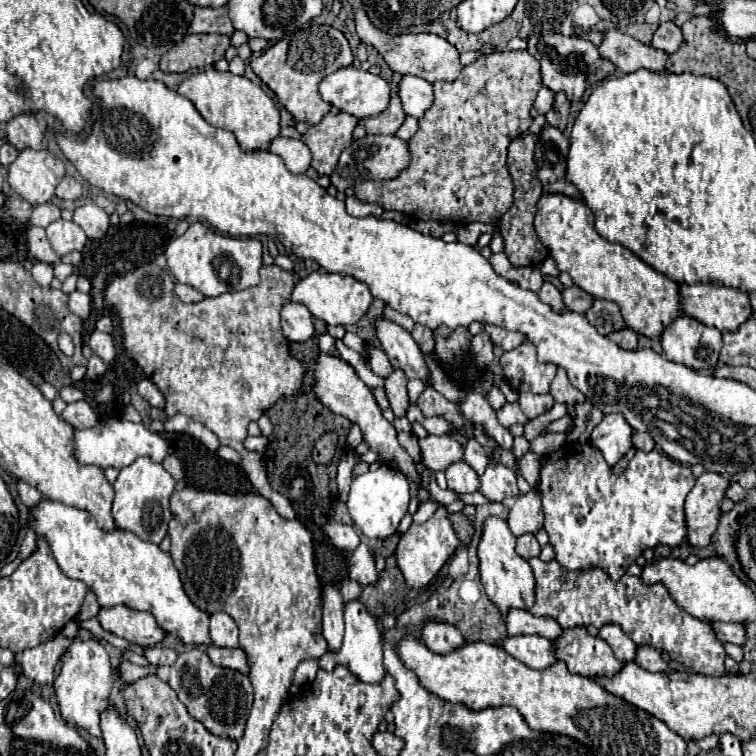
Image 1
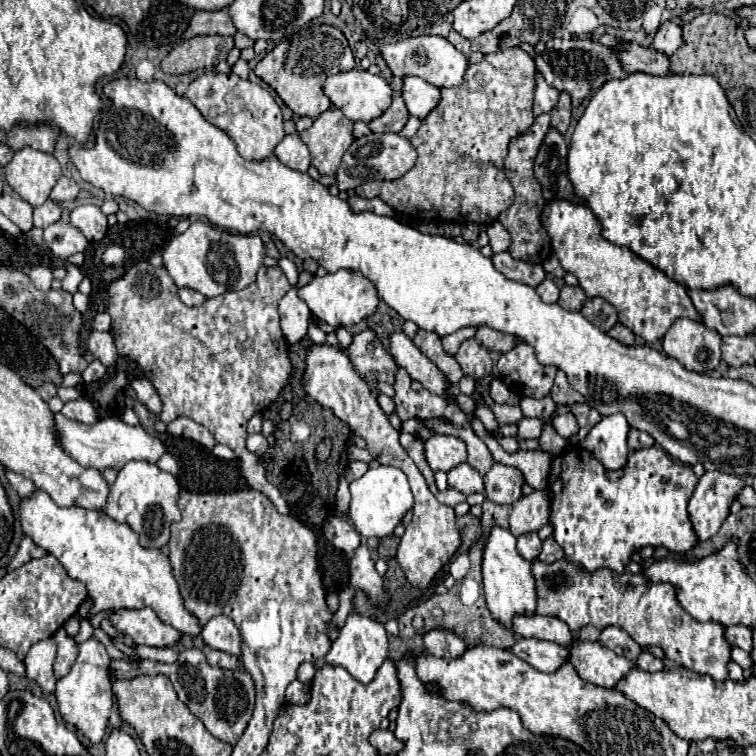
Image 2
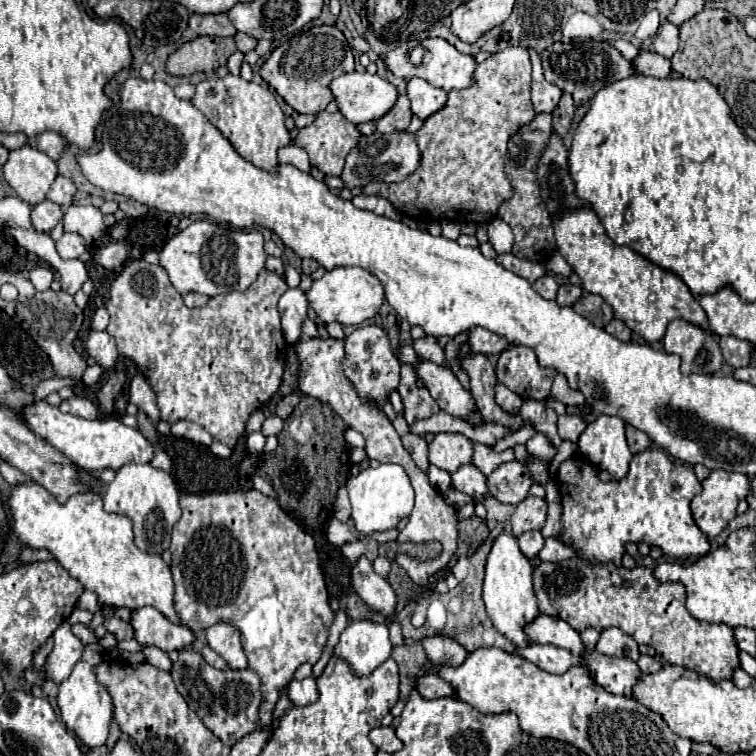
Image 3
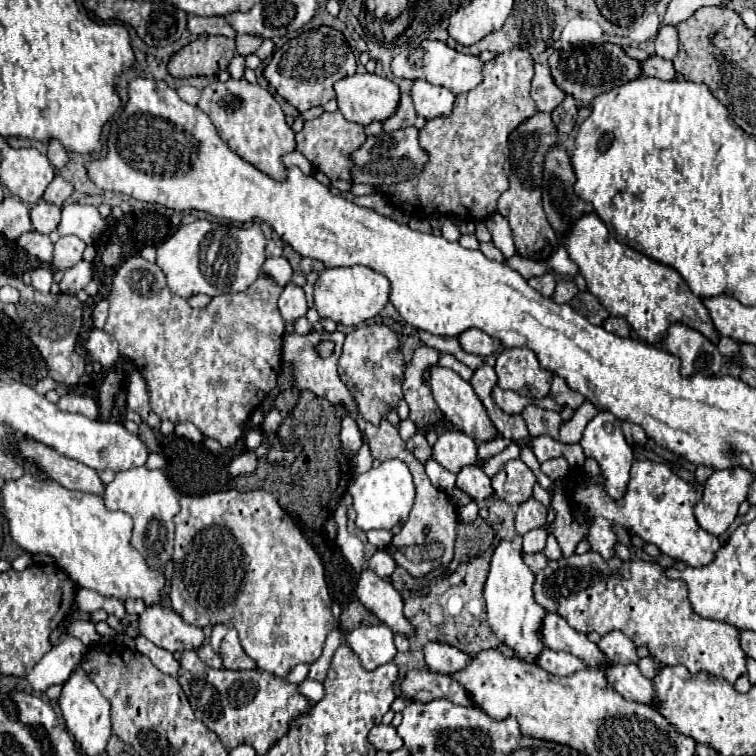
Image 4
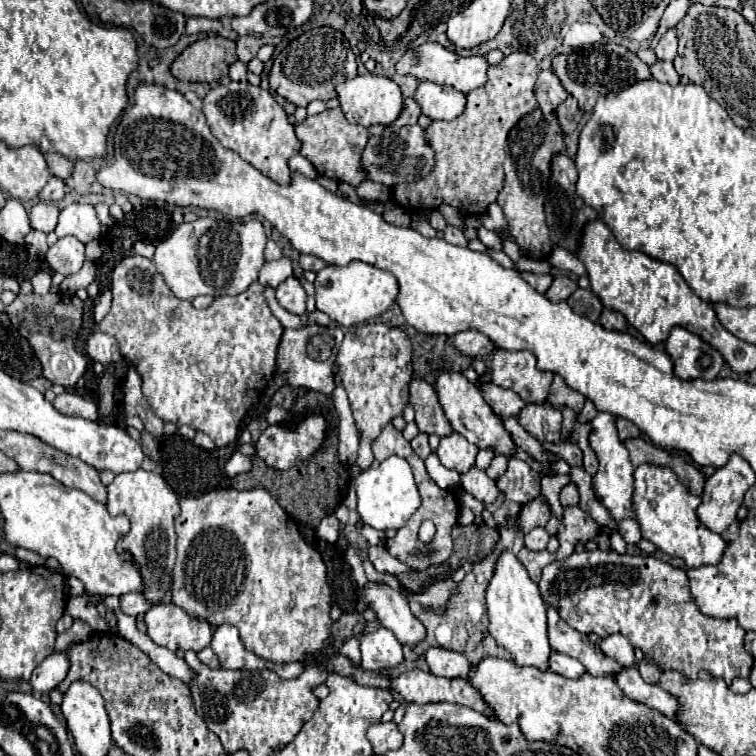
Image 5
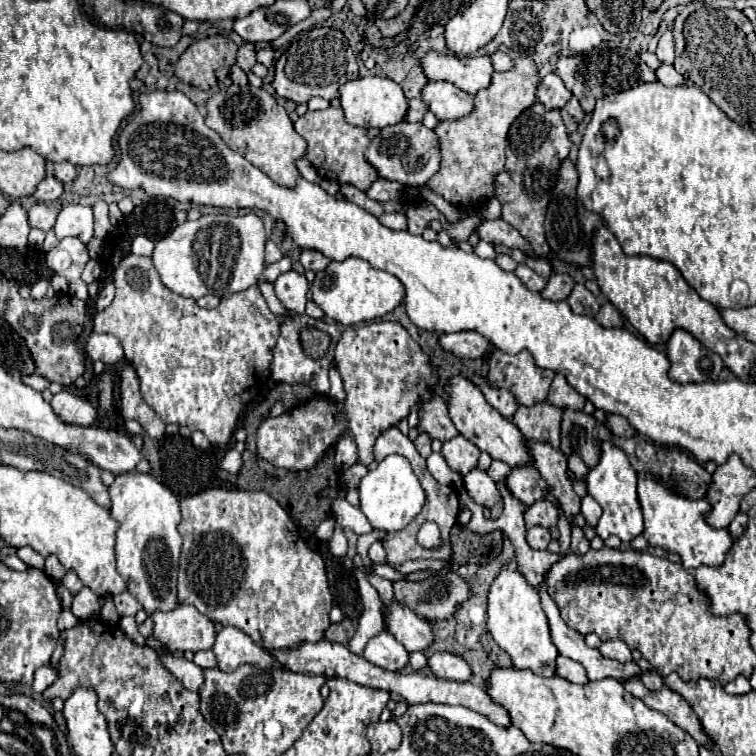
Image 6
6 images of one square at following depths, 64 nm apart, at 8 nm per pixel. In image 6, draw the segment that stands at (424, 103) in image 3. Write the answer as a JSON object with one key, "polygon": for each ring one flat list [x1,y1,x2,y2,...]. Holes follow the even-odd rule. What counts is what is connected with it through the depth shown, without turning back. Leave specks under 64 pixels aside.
{"polygon":[[430,82,422,90,422,100,428,102,430,112,440,120,470,116,474,108,474,96,456,88,452,82]]}

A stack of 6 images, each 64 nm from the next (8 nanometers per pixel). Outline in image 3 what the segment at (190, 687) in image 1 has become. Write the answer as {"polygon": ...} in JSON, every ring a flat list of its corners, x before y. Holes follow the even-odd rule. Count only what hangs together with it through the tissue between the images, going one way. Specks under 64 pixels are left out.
{"polygon":[[180,650,178,660,172,666,172,678,178,692,188,706,198,714,206,728,210,728,226,746,234,746,246,734,260,730,258,710,262,704,260,678,252,670,216,670,196,650]]}

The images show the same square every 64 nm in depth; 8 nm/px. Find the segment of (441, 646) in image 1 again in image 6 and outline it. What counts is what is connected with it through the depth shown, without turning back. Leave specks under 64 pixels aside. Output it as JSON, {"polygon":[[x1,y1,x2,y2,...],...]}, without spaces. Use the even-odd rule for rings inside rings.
{"polygon":[[436,652,428,658,428,666,440,680,456,680,456,682,468,682,472,678,470,666,464,658,450,654,450,652]]}

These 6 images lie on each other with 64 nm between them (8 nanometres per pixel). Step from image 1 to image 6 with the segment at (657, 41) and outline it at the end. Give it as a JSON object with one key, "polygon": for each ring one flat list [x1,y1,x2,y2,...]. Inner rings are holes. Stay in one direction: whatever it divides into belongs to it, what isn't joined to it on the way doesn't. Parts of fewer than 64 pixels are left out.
{"polygon":[[672,30,664,32,658,40,658,50,656,56,662,64,672,64,674,62,674,40,672,40]]}

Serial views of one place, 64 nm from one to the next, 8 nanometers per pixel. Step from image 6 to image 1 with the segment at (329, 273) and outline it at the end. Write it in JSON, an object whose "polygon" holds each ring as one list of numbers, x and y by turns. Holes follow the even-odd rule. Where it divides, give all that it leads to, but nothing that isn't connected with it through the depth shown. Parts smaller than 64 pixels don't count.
{"polygon":[[312,272,306,278,298,280,298,284,294,286,294,292,292,292,292,300,304,304,312,312,312,316,324,320,326,324,348,326,348,324,356,324,368,312,368,308,372,304,372,294,364,282,360,282,352,276]]}

